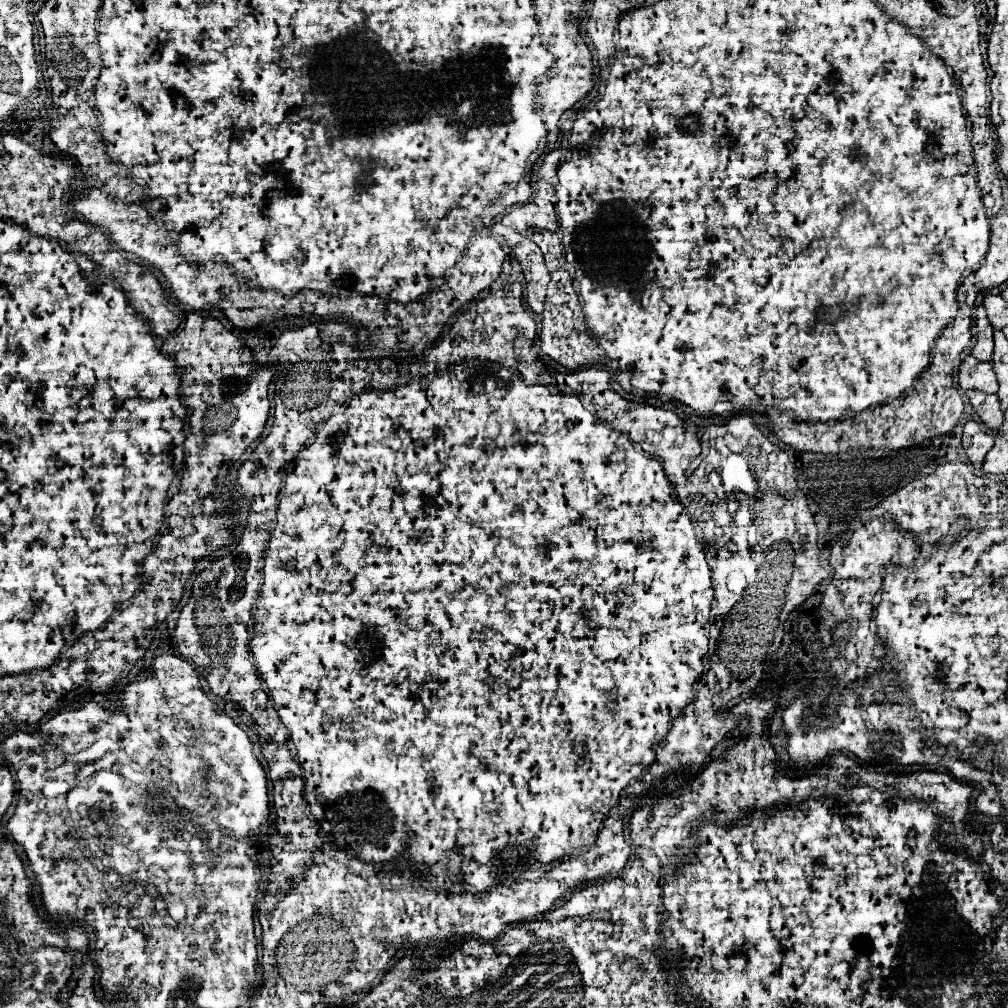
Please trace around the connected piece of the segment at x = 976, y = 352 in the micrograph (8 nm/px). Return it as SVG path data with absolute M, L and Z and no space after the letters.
M983 306L976 308L974 316L979 334L977 334L975 346L973 346L973 350L971 350L971 356L973 356L975 360L991 362L991 358L993 358L993 327L987 320Z

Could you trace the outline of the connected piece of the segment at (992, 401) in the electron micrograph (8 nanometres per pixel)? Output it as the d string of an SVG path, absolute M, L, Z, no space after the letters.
M971 390L967 392L969 396L969 402L973 406L973 410L979 414L979 418L983 420L983 424L997 432L1003 424L1003 412L999 408L999 400L995 394L985 394L985 392L979 392L979 390Z

